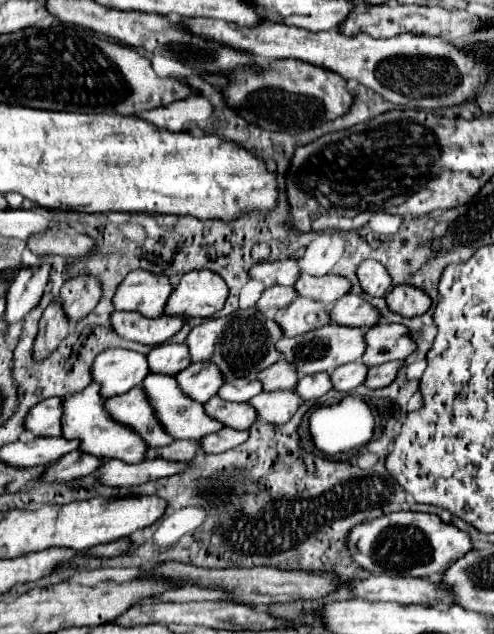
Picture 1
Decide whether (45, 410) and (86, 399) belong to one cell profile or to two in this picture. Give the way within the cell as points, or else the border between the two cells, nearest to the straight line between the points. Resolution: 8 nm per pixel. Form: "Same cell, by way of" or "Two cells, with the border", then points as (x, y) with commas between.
Two cells, with the border (60, 437), (60, 435), (62, 434), (60, 427), (60, 419), (62, 416), (62, 397)

